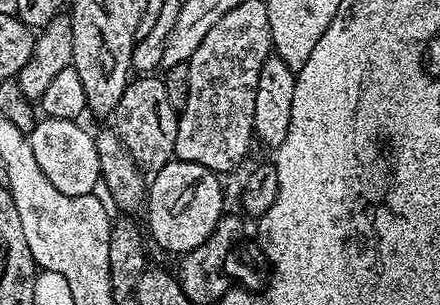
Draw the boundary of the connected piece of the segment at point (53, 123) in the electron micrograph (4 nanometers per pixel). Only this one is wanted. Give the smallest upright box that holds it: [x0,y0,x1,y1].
[28,119,102,196]

